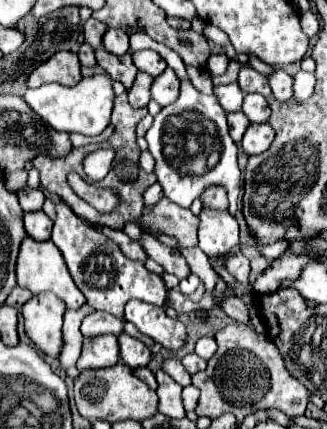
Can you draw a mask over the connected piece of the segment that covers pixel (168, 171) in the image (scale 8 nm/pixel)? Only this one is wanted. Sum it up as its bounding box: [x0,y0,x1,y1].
[130,31,240,215]

